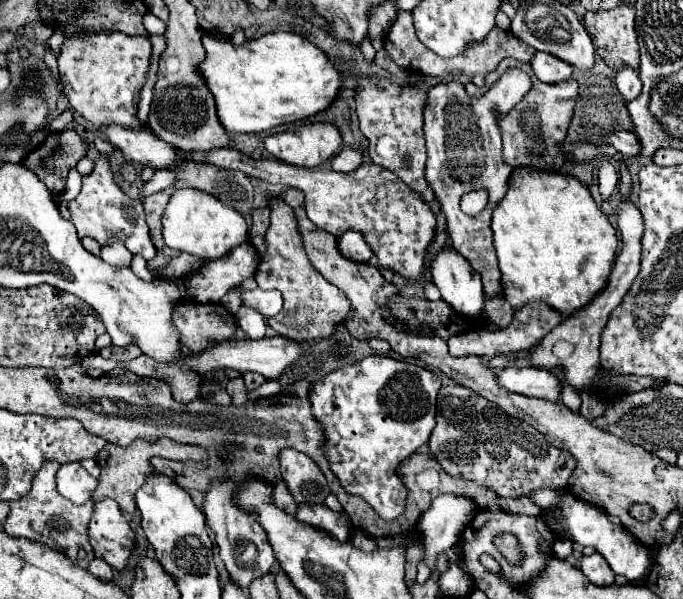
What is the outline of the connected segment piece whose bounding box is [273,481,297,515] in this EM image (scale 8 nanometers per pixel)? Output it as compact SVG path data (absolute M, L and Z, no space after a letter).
M281 481L281 483L277 483L277 485L275 485L275 491L273 491L273 499L275 499L277 507L283 507L283 511L287 511L287 513L295 515L295 507L297 507L297 503L295 503L295 499L293 499L291 491L287 489L285 481Z

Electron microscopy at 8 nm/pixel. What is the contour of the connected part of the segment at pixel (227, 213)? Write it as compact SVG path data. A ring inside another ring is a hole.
M181 187L173 191L165 213L163 213L163 239L165 245L171 249L187 251L191 255L219 259L227 255L231 249L247 241L247 223L245 217L235 211L227 209L219 199L205 191L197 191L193 187Z

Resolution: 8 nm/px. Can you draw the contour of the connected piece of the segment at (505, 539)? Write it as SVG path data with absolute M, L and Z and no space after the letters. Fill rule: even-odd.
M503 533L503 535L497 535L495 537L495 547L499 549L499 553L509 561L511 565L520 564L523 555L518 548L518 542L515 536L511 533ZM515 550L518 561L515 561Z

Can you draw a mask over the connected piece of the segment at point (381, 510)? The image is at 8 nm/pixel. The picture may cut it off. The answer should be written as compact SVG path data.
M369 355L353 365L345 365L311 387L309 401L313 405L315 419L325 429L325 455L331 461L331 469L349 493L361 495L387 521L399 517L405 509L407 489L397 475L397 467L403 459L429 441L435 427L435 399L439 387L441 379L437 373L413 363L379 355Z

